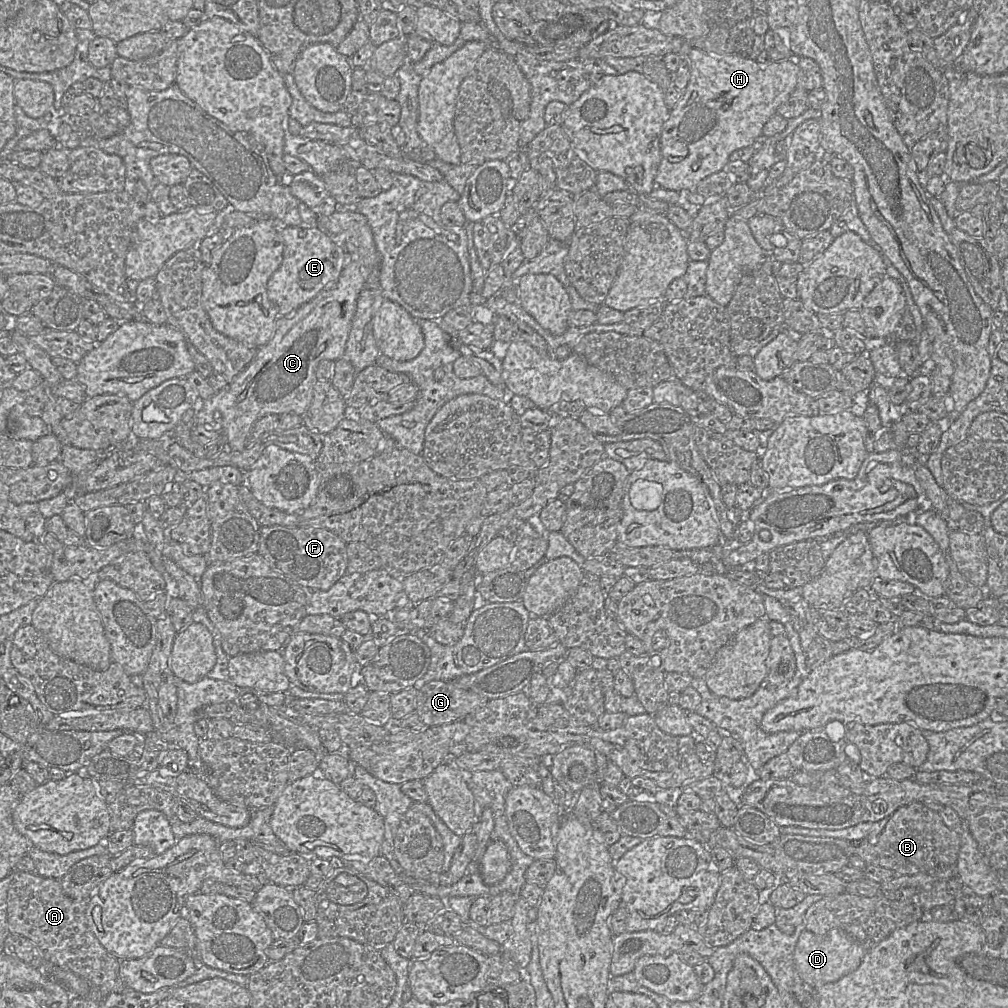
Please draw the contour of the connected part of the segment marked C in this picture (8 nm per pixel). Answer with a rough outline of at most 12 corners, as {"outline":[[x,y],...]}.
{"outline":[[367,218],[317,227],[339,278],[288,316],[195,424],[242,452],[267,414],[303,416],[320,361],[344,356],[357,299],[381,266]]}

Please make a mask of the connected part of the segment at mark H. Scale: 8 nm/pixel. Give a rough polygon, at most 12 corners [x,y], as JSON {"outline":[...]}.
{"outline":[[683,43],[656,187],[682,194],[752,146],[797,88],[795,60]]}

